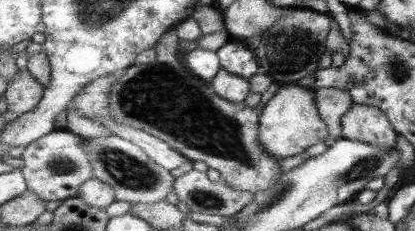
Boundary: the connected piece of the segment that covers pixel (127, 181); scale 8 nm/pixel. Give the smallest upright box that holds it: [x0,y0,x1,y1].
[86,135,175,203]

